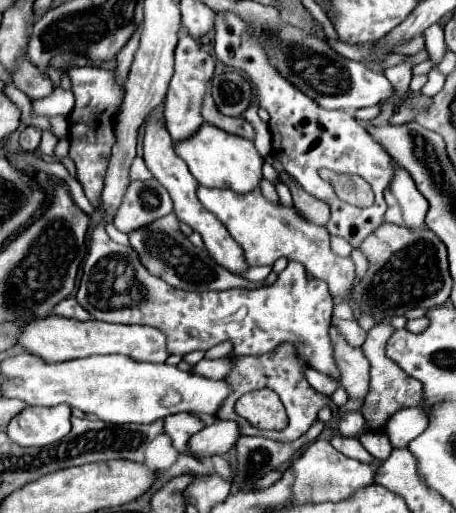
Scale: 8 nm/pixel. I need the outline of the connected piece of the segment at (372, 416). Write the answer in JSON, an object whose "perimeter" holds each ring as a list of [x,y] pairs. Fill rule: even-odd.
{"perimeter":[[[375,324],[369,334],[367,340],[363,344],[363,354],[365,358],[371,362],[371,390],[367,396],[367,402],[363,406],[363,416],[369,424],[369,430],[383,430],[383,426],[387,424],[387,420],[401,408],[405,406],[417,406],[419,402],[423,402],[423,386],[419,380],[407,376],[399,366],[395,366],[395,362],[391,362],[385,356],[385,344],[387,338],[393,334],[395,330],[389,324]]]}

